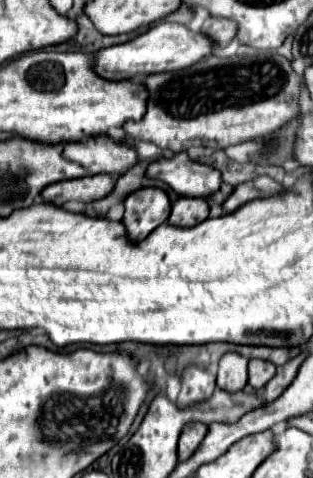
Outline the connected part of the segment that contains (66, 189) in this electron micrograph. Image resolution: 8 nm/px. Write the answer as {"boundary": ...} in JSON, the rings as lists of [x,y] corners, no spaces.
{"boundary":[[[85,176],[79,180],[65,180],[59,184],[51,184],[41,192],[41,196],[61,206],[67,200],[77,200],[77,202],[101,200],[107,194],[111,194],[113,188],[115,188],[113,176]]]}

